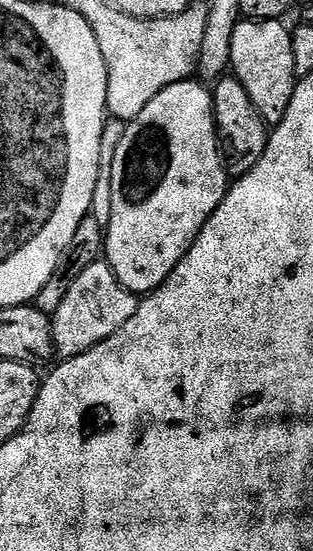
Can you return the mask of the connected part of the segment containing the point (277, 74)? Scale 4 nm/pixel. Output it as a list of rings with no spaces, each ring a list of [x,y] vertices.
[[[242,18],[232,30],[229,63],[232,75],[242,83],[244,90],[248,90],[248,98],[252,98],[252,106],[256,106],[262,119],[270,126],[279,124],[284,118],[296,83],[294,58],[290,54],[291,29],[285,28],[284,25],[282,20]]]

